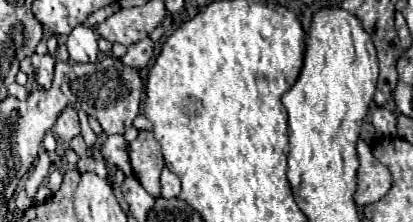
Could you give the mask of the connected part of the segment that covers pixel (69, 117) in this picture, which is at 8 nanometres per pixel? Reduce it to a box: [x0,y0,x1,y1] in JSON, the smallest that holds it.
[54,107,80,143]

